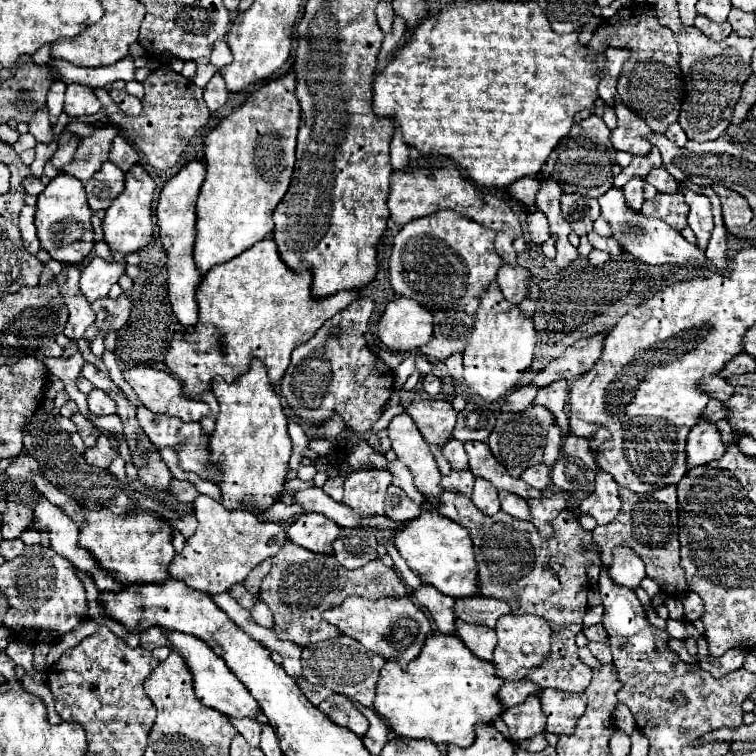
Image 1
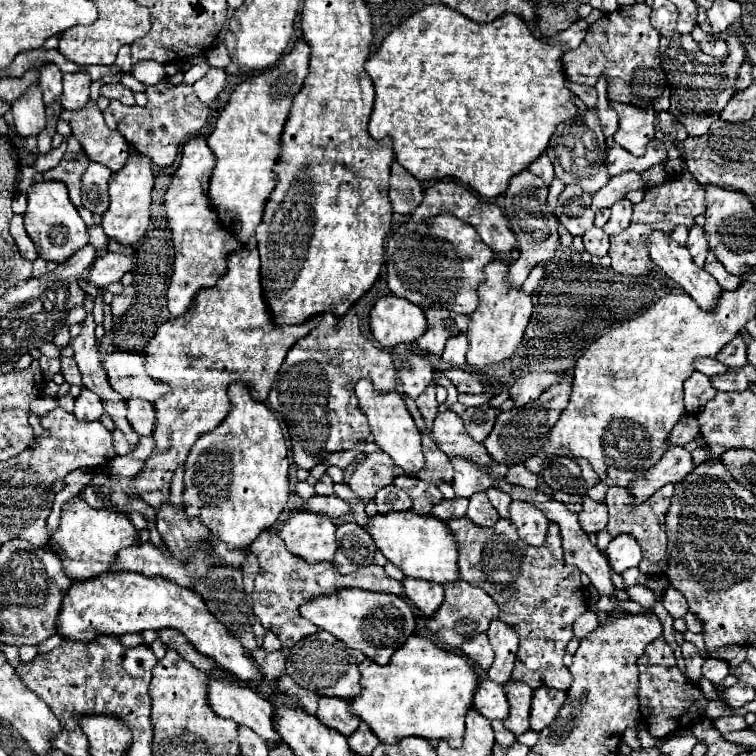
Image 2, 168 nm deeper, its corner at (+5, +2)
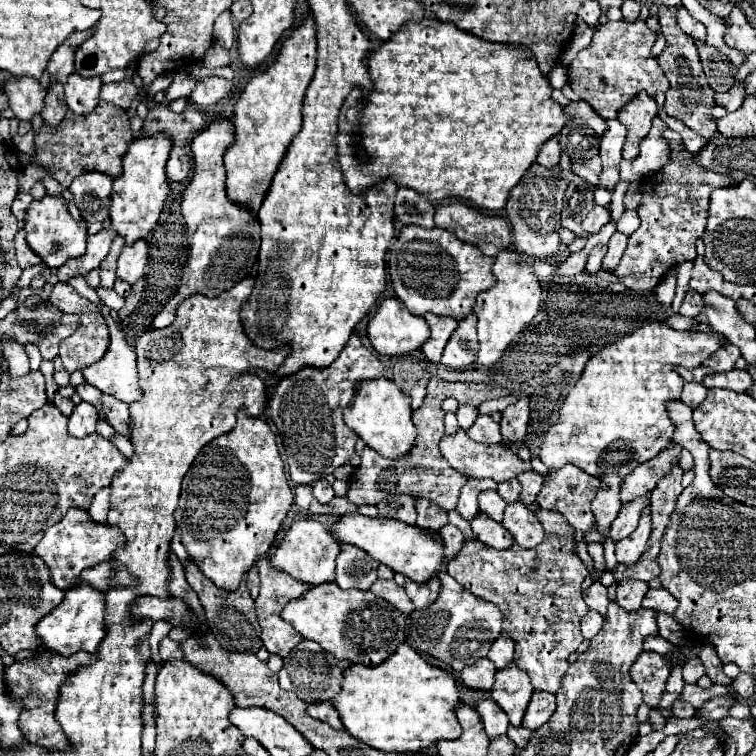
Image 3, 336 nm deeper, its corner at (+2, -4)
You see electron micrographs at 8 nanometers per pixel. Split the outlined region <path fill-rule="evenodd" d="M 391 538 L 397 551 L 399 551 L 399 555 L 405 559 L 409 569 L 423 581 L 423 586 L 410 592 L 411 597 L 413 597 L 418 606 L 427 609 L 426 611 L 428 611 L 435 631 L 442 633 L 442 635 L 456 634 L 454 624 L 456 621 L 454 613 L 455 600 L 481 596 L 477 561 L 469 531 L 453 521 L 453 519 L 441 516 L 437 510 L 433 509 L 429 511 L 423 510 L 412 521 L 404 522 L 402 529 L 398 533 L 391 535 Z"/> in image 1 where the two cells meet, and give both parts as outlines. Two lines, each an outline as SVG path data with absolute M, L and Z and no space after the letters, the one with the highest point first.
M435 509L423 510L412 521L404 522L402 529L391 538L399 555L423 584L433 585L443 595L455 599L481 596L473 541L469 531L453 519L441 516Z
M433 585L418 587L410 592L418 606L427 609L435 631L442 635L456 634L454 613L455 598L443 595Z

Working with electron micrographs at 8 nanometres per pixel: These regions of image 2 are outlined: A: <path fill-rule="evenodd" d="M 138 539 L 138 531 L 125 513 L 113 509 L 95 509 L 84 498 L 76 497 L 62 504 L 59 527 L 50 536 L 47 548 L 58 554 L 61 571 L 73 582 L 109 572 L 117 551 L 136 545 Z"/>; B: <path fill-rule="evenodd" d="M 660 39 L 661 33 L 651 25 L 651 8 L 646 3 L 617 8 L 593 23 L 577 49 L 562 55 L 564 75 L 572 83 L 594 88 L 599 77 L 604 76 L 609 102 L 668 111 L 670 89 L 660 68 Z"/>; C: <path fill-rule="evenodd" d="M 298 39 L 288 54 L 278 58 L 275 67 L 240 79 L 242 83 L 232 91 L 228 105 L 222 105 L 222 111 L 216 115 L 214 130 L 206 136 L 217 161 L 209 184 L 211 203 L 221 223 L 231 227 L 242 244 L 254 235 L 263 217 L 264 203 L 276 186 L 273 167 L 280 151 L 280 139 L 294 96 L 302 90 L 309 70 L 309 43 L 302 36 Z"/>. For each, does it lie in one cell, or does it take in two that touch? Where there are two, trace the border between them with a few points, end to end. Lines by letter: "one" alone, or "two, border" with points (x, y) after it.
A: one
B: one
C: one

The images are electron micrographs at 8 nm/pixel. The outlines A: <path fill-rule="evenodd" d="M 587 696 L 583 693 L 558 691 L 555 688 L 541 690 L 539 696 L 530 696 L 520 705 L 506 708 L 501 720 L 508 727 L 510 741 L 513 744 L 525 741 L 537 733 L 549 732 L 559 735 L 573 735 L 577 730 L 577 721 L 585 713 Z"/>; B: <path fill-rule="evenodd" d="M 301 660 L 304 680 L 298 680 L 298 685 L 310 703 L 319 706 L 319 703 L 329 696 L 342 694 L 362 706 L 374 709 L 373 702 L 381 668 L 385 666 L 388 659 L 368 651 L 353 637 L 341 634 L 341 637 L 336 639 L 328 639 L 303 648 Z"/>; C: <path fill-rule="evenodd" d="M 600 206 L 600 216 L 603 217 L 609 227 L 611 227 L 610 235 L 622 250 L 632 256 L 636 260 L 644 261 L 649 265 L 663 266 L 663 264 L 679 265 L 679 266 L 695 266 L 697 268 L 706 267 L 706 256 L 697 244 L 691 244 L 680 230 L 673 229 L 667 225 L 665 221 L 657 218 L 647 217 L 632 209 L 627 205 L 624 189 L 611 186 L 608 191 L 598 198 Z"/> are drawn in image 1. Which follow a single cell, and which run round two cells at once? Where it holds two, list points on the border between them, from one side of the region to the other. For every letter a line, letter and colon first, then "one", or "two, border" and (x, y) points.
A: two, border (538, 696), (541, 710), (546, 718), (545, 731)
B: two, border (304, 680), (306, 679), (313, 684), (327, 686), (334, 693)
C: one

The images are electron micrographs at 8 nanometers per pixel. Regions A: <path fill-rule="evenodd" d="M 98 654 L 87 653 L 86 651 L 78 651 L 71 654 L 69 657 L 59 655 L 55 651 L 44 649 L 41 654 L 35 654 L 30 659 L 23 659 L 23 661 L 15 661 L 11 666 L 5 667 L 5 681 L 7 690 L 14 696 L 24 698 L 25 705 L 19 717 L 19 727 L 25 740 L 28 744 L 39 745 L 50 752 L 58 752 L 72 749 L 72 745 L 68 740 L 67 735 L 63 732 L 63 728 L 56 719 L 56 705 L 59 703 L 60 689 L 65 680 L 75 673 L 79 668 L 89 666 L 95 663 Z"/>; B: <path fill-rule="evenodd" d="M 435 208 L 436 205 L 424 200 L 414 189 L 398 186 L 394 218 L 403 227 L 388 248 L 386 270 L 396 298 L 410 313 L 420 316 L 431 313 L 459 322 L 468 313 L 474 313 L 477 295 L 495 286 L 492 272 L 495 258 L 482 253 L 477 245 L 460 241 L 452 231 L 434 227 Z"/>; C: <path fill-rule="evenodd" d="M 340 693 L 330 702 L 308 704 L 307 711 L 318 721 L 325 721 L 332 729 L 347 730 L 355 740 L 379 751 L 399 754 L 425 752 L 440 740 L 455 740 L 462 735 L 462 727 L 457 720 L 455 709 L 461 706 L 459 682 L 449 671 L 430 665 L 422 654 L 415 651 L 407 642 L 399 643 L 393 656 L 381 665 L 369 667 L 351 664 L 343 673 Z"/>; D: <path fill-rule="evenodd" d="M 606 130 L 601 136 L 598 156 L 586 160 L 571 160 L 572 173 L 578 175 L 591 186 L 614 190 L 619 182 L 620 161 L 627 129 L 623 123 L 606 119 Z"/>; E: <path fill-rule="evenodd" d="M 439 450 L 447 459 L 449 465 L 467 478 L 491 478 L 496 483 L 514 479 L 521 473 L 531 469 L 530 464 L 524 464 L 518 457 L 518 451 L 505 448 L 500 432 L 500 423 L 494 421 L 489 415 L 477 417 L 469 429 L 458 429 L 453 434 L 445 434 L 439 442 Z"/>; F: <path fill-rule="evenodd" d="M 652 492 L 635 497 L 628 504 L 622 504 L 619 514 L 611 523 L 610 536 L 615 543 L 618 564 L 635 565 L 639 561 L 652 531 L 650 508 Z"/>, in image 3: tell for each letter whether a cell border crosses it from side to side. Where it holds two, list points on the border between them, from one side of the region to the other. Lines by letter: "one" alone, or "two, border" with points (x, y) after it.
A: one
B: two, border (403, 226), (417, 224), (422, 228), (434, 227)
C: two, border (330, 701), (338, 715), (344, 729)
D: two, border (598, 156), (601, 162), (598, 185)
E: two, border (466, 430), (465, 432), (471, 438), (479, 442), (490, 444), (502, 443)
F: two, border (647, 507), (639, 514), (638, 523), (635, 527), (616, 542)

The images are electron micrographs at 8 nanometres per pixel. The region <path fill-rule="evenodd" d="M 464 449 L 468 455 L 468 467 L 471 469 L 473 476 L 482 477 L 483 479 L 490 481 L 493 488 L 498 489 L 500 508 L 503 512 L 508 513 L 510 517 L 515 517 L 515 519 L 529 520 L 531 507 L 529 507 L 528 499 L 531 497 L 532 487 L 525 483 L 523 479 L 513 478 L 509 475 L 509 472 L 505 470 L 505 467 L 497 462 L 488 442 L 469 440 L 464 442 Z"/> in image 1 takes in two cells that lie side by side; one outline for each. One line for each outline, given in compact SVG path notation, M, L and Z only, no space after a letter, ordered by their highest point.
M467 441L464 442L464 449L468 455L468 467L474 477L482 477L490 481L494 489L516 493L523 499L530 499L531 486L523 479L513 478L505 470L503 465L497 462L488 442Z
M507 491L498 492L500 508L503 512L508 513L510 517L515 517L519 520L529 520L531 507L529 502L516 495L516 493L509 493Z

